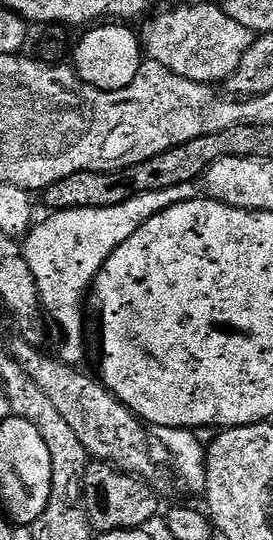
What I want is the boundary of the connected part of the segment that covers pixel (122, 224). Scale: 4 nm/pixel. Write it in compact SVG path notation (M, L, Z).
M195 184L170 187L166 191L150 191L138 193L126 199L126 203L118 203L118 207L105 209L62 209L48 215L39 225L33 224L23 238L22 246L26 263L30 265L34 279L37 280L41 303L51 324L64 329L71 317L80 313L79 305L85 304L92 288L92 282L100 273L100 268L110 259L110 255L142 223L146 223L163 209L169 209L183 201L193 200L197 196Z

